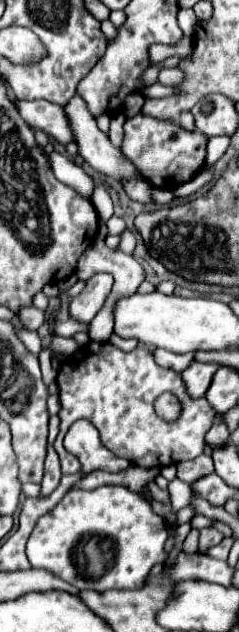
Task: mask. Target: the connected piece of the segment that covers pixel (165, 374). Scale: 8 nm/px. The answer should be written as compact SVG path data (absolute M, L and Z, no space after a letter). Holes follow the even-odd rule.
M90 340L76 354L62 362L56 382L60 388L62 408L58 412L60 432L56 436L54 448L60 456L64 474L74 474L76 468L74 456L66 452L62 446L62 438L68 432L68 426L80 418L86 418L96 426L102 444L110 452L114 452L120 458L126 458L134 466L162 468L168 464L178 464L182 460L192 460L204 451L205 434L212 426L212 418L216 412L208 406L205 398L188 398L184 384L180 382L180 374L156 366L152 354L144 348L122 352L110 342ZM164 392L170 392L180 400L182 410L178 420L166 422L152 412L156 398Z

